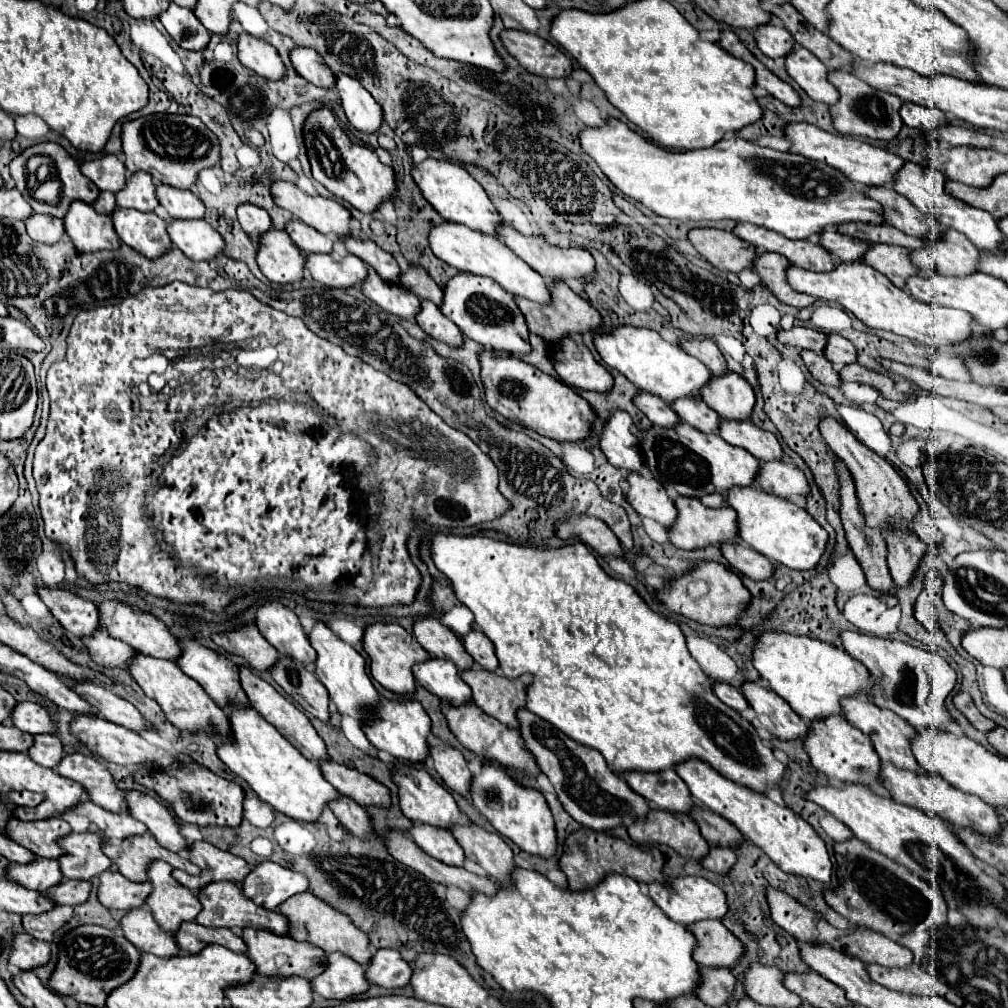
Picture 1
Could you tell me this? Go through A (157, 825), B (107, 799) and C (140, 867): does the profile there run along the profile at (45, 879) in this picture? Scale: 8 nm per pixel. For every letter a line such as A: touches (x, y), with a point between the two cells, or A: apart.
A: apart
B: apart
C: apart

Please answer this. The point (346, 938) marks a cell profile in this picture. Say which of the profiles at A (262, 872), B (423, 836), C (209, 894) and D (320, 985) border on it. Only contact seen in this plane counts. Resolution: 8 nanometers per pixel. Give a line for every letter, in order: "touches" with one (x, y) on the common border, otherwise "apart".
A: touches (290, 897)
B: apart
C: touches (286, 920)
D: touches (346, 956)

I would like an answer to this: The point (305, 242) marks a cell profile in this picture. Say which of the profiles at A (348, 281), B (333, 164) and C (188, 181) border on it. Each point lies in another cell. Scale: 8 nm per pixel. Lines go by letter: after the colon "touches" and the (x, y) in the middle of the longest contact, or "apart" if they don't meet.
A: touches (320, 253)
B: apart
C: apart

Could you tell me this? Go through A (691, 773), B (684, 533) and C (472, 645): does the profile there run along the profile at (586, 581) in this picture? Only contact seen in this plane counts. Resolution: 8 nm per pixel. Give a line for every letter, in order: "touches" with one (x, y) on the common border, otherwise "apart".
A: touches (720, 774)
B: apart
C: touches (494, 648)

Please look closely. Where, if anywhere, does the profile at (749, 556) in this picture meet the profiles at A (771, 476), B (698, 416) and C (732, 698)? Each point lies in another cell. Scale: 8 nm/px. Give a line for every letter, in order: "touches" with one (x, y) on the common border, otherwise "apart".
A: apart
B: apart
C: apart

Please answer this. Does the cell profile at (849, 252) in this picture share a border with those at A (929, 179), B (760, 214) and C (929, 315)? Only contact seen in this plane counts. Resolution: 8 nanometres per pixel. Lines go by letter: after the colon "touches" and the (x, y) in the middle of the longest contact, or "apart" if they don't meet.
A: apart
B: touches (825, 227)
C: touches (850, 261)

